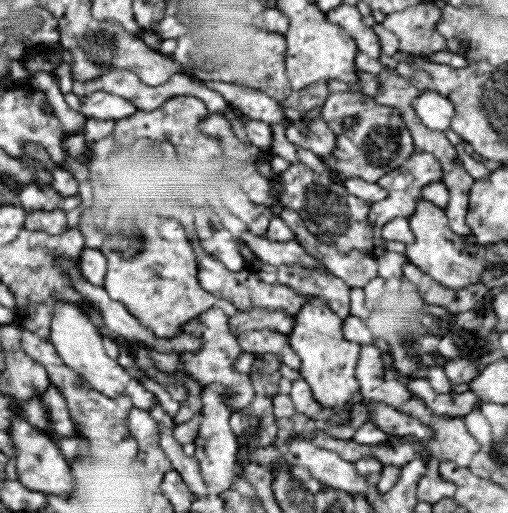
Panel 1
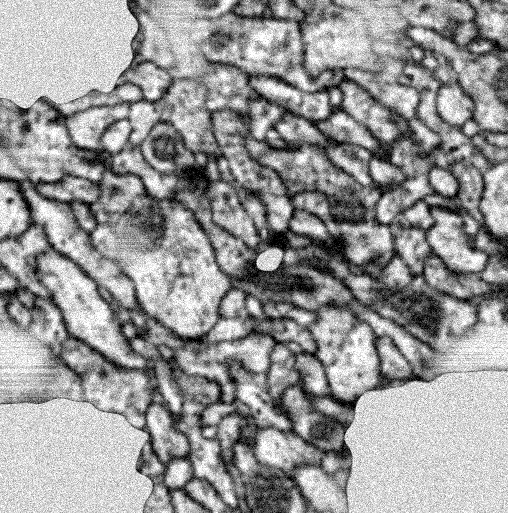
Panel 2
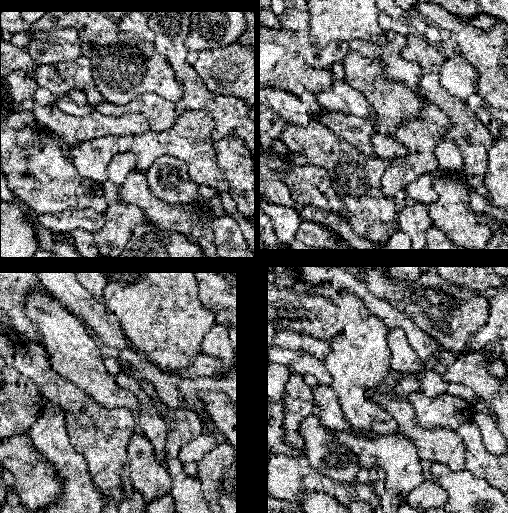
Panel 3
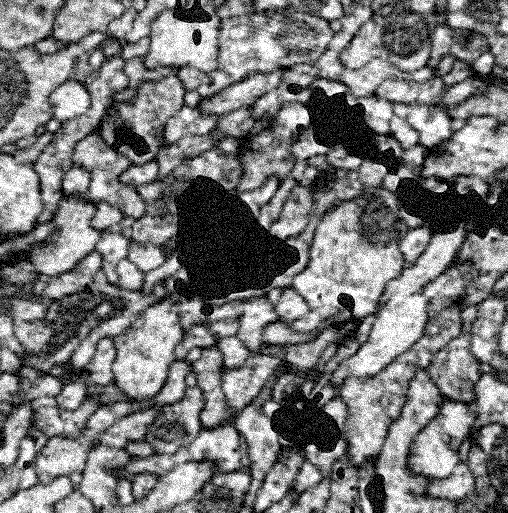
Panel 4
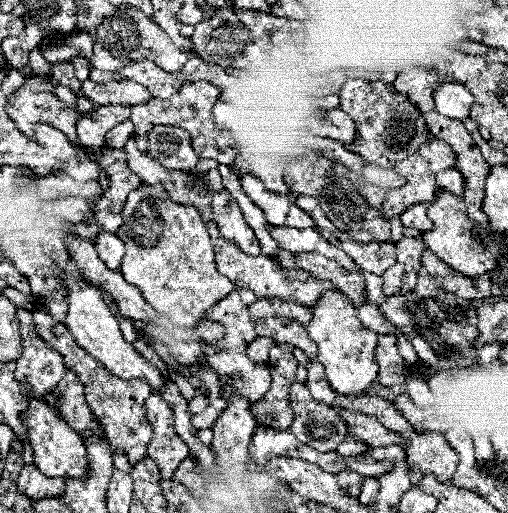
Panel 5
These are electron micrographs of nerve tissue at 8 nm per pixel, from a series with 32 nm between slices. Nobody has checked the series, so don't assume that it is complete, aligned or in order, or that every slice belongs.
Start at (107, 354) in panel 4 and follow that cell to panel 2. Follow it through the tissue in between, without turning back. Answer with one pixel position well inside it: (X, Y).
(393, 366)

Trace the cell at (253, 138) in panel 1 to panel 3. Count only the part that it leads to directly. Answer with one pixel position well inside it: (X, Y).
(299, 140)

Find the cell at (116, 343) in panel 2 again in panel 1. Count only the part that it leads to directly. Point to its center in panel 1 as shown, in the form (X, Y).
(80, 345)

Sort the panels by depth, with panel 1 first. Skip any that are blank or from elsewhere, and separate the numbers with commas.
1, 5, 4, 3, 2

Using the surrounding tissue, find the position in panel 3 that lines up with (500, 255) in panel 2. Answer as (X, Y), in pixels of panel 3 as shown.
(503, 230)

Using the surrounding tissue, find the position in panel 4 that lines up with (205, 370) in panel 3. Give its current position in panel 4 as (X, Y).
(270, 336)

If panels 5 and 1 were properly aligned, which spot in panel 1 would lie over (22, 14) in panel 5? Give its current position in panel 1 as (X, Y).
(5, 27)

